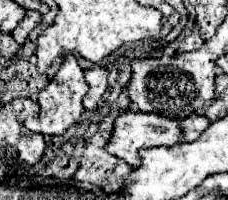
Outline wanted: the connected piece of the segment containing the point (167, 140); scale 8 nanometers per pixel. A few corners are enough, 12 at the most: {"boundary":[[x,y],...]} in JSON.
{"boundary":[[122,112],[106,150],[128,166],[138,150],[182,140],[176,120]]}

